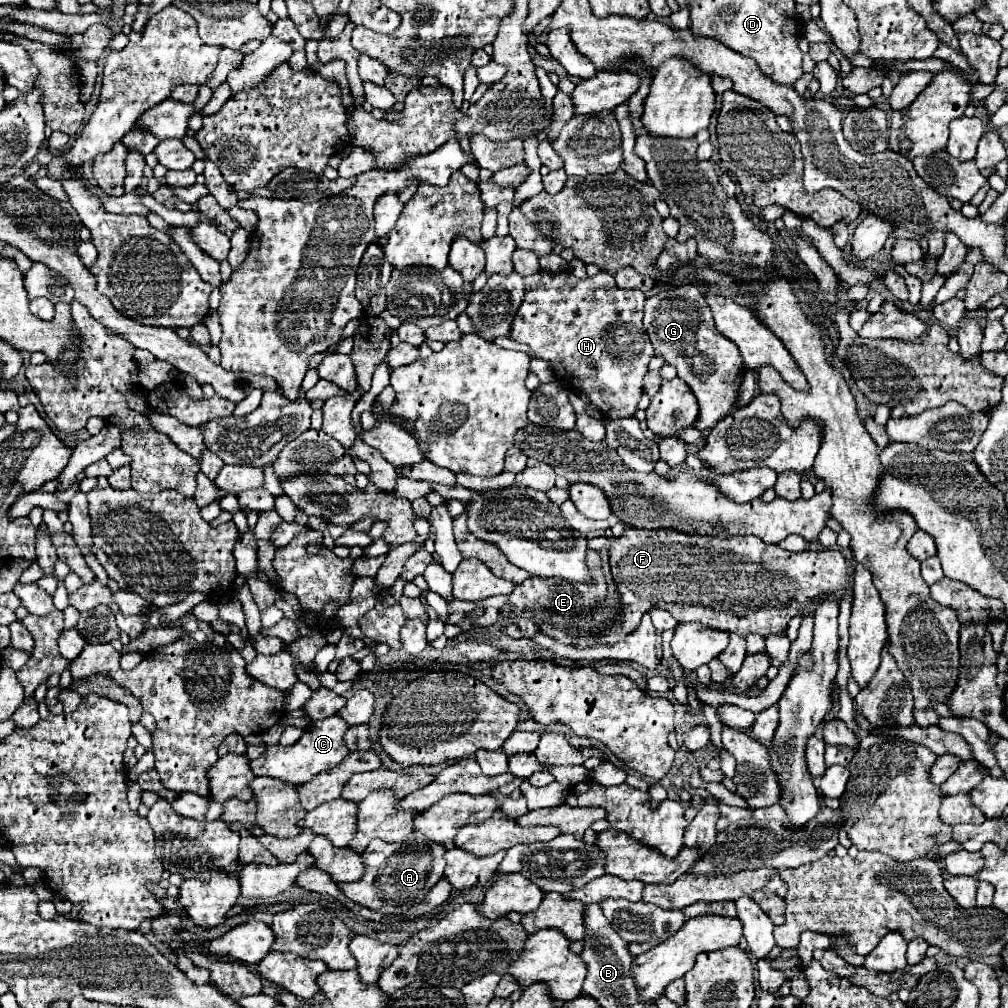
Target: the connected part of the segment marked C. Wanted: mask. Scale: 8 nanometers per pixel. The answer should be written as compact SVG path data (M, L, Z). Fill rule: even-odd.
M334 714L326 720L312 722L312 726L308 726L304 730L304 734L300 736L300 740L296 744L292 744L292 746L280 746L280 744L268 746L260 758L250 762L252 772L256 776L274 776L274 778L280 778L280 780L286 780L292 784L304 784L304 782L312 780L316 774L338 766L346 758L346 754L350 750L344 742L344 734L348 728L350 726L342 718L338 718L338 714Z

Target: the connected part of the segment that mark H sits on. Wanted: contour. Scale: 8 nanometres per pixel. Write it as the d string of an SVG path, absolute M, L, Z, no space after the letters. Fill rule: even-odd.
M606 272L572 286L528 290L510 328L510 338L530 346L532 356L550 362L568 390L580 390L608 418L628 418L642 396L642 380L654 348L642 326L642 292L620 290Z

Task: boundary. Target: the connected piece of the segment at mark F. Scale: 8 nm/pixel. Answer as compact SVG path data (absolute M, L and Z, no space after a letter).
M626 528L622 536L614 538L610 544L610 566L614 582L622 596L622 618L602 634L604 644L616 644L626 634L630 634L644 612L658 606L668 610L680 624L700 622L704 626L736 632L746 636L750 632L770 636L786 634L788 622L812 606L812 602L830 592L844 592L848 588L850 576L846 560L838 550L804 550L800 554L786 552L780 546L766 544L754 536L734 536L734 538L714 538L700 534L682 534L678 530L642 530Z

